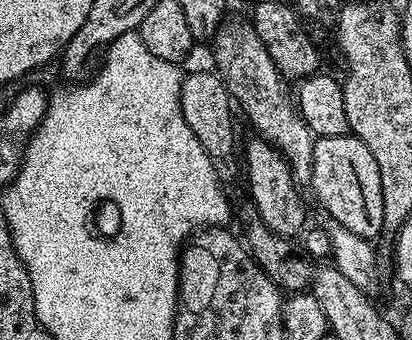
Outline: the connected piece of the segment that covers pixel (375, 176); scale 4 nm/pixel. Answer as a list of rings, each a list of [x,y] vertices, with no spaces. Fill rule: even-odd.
[[[350,133],[341,136],[329,136],[328,138],[316,138],[311,155],[313,156],[313,164],[311,165],[309,189],[315,193],[316,200],[323,205],[324,212],[332,218],[330,221],[334,225],[345,228],[349,232],[368,240],[375,240],[378,234],[382,235],[384,229],[381,172],[377,172],[377,160],[373,160],[373,152],[369,152],[367,145]]]

